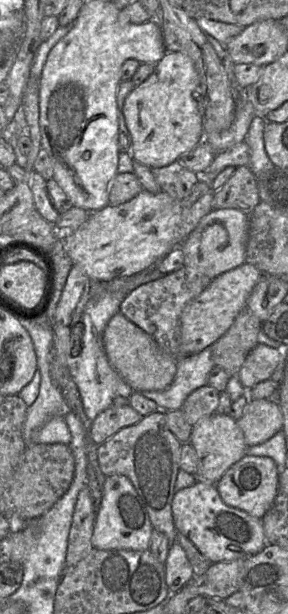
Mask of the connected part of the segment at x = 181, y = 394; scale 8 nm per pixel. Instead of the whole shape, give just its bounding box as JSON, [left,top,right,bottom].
[140,346,215,411]

